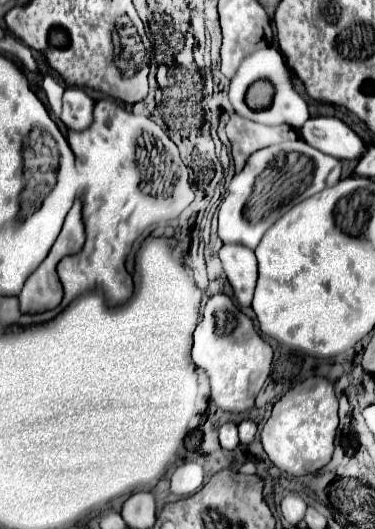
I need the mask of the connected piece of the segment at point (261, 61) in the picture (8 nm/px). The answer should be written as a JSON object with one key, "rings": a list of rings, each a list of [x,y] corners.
{"rings":[[[269,46],[247,56],[247,60],[241,62],[235,76],[231,78],[231,84],[247,84],[247,88],[255,80],[271,80],[275,84],[279,76],[287,76],[285,60],[277,48]]]}

